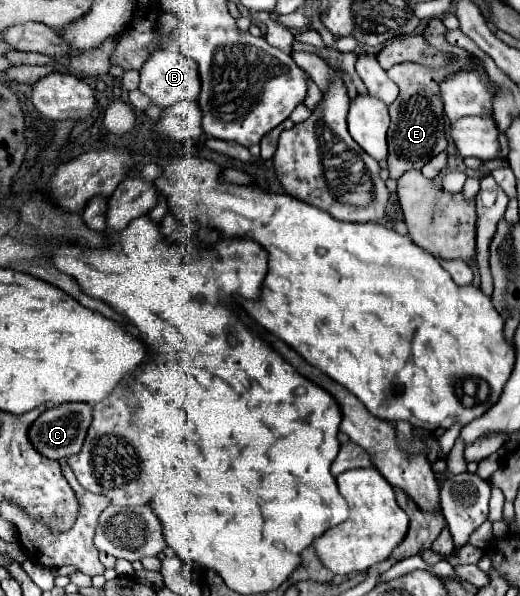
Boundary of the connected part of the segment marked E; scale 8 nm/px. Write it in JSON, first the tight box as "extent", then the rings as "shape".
{"extent":[388,19,486,179],"shape":[[[432,19],[424,31],[428,43],[432,47],[438,47],[442,51],[448,51],[455,56],[453,63],[449,63],[446,69],[428,69],[418,63],[400,63],[388,71],[388,77],[400,87],[398,99],[388,107],[390,109],[390,129],[388,129],[388,169],[392,179],[400,179],[410,169],[422,169],[428,159],[442,153],[448,145],[446,141],[446,121],[444,121],[444,105],[440,97],[438,85],[448,79],[450,75],[464,71],[464,69],[476,69],[480,75],[486,75],[478,63],[478,59],[470,57],[470,53],[457,46],[450,45],[446,41],[446,27],[442,19]]]}

